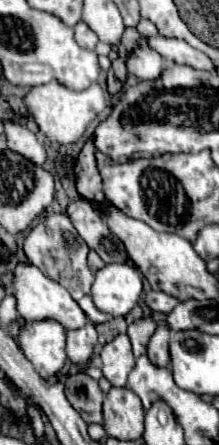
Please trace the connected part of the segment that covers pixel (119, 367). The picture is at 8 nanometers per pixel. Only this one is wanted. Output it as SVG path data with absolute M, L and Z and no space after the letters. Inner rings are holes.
M117 335L111 343L107 343L101 351L103 375L113 387L125 387L127 375L135 365L131 341L127 335Z

